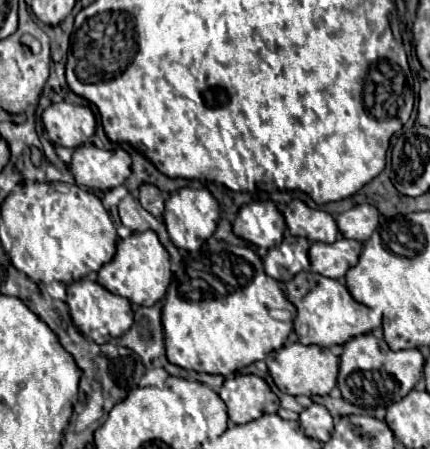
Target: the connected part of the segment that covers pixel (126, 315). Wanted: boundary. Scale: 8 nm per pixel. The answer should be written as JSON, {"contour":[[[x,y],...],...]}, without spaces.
{"contour":[[[79,279],[79,281],[73,281],[71,285],[67,285],[67,305],[69,305],[71,319],[77,325],[77,329],[99,345],[107,343],[111,337],[121,337],[133,323],[131,303],[125,297],[107,291],[105,287],[101,287],[95,281]]]}

